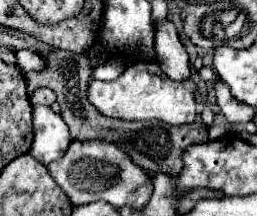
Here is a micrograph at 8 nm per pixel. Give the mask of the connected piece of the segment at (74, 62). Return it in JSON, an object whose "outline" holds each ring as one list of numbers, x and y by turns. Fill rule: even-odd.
{"outline":[[53,50,49,56,43,56,45,70,43,72,29,72,25,74,27,80,27,92,29,96,45,86,51,88,57,94,57,102,63,106,63,120,69,126,73,140,105,140,113,142,117,146,123,146,123,150,133,158,137,166,141,166,149,176,153,174,167,174,169,178,177,178,183,168,183,150,191,144,203,144,207,142,207,126,203,124,183,124,183,126,171,126,157,120,141,120,141,122,127,122,127,120,111,120,103,114,97,114,93,106,89,106,87,100,87,84,91,80,91,68,89,58,85,54,73,54,65,50]]}

